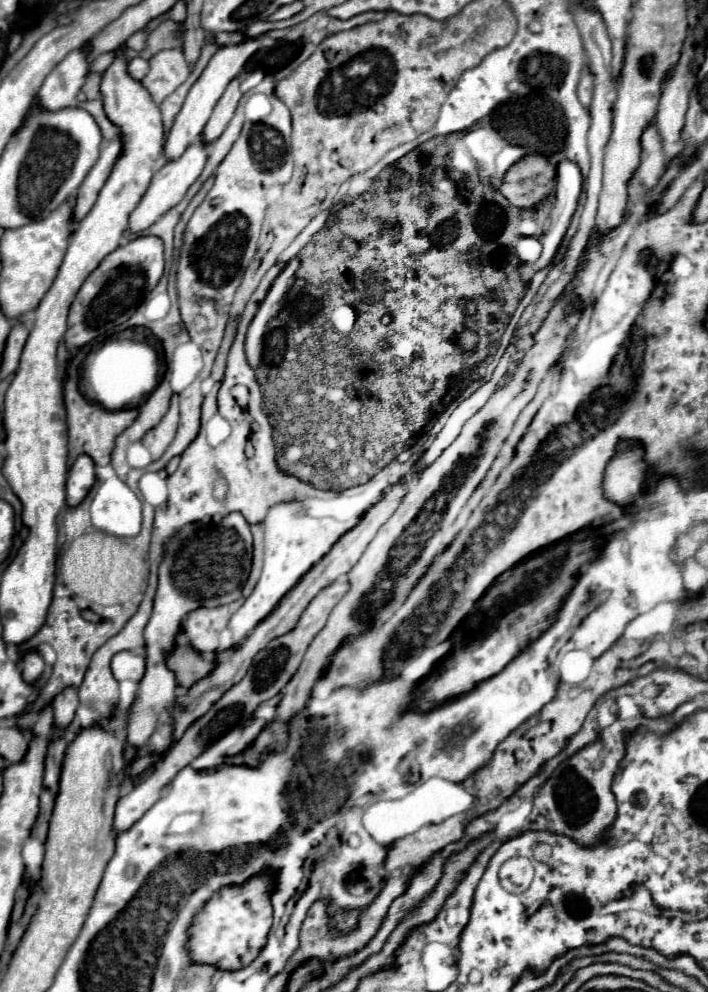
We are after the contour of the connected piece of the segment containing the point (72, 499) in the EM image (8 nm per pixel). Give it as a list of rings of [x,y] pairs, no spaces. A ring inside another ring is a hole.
[[[89,455],[77,457],[73,467],[69,469],[69,479],[67,479],[67,505],[79,505],[89,489],[95,483],[95,465]]]

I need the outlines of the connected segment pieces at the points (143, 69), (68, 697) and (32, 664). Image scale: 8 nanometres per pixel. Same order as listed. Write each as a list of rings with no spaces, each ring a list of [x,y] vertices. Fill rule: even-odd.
[[[135,57],[135,59],[131,59],[131,61],[127,63],[127,73],[129,73],[133,79],[137,79],[137,81],[141,81],[147,71],[149,71],[149,63],[147,63],[145,59],[141,59],[141,57]]]
[[[65,689],[65,693],[57,695],[53,701],[53,725],[57,729],[65,729],[71,725],[77,709],[77,689]]]
[[[27,653],[25,659],[23,659],[23,663],[21,663],[21,667],[23,667],[23,679],[29,685],[35,685],[37,679],[41,677],[41,673],[43,673],[45,663],[43,663],[43,659],[37,653]]]

